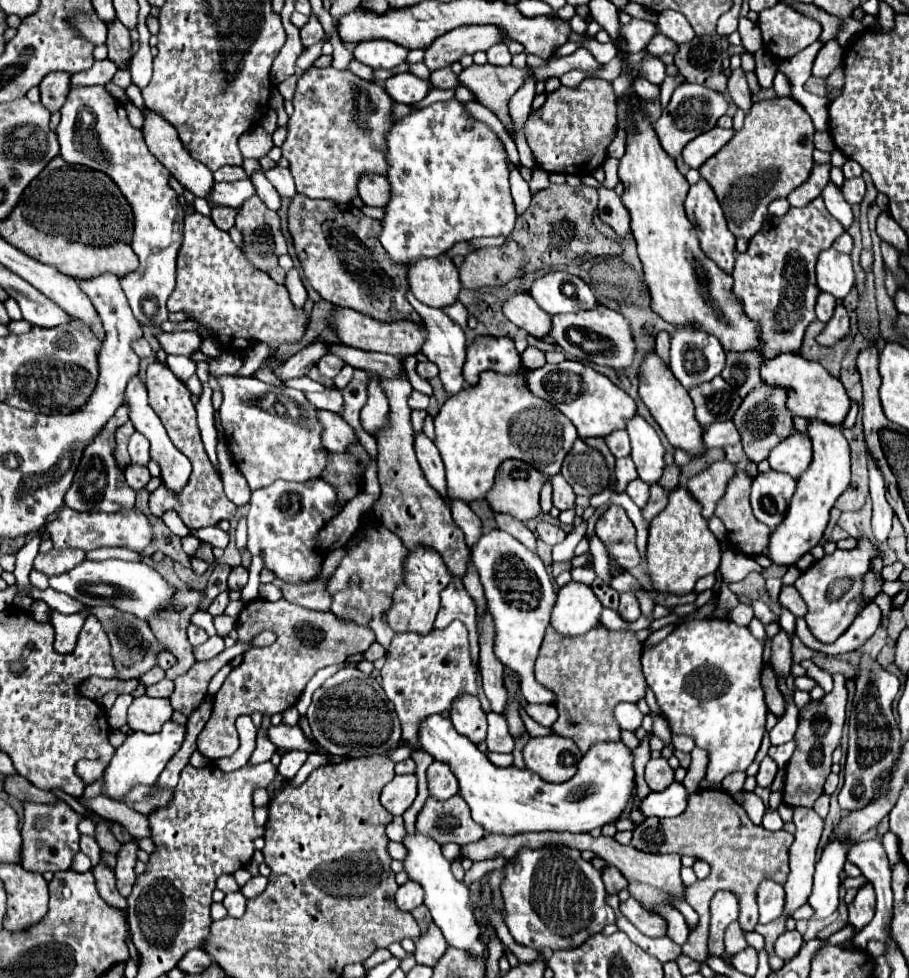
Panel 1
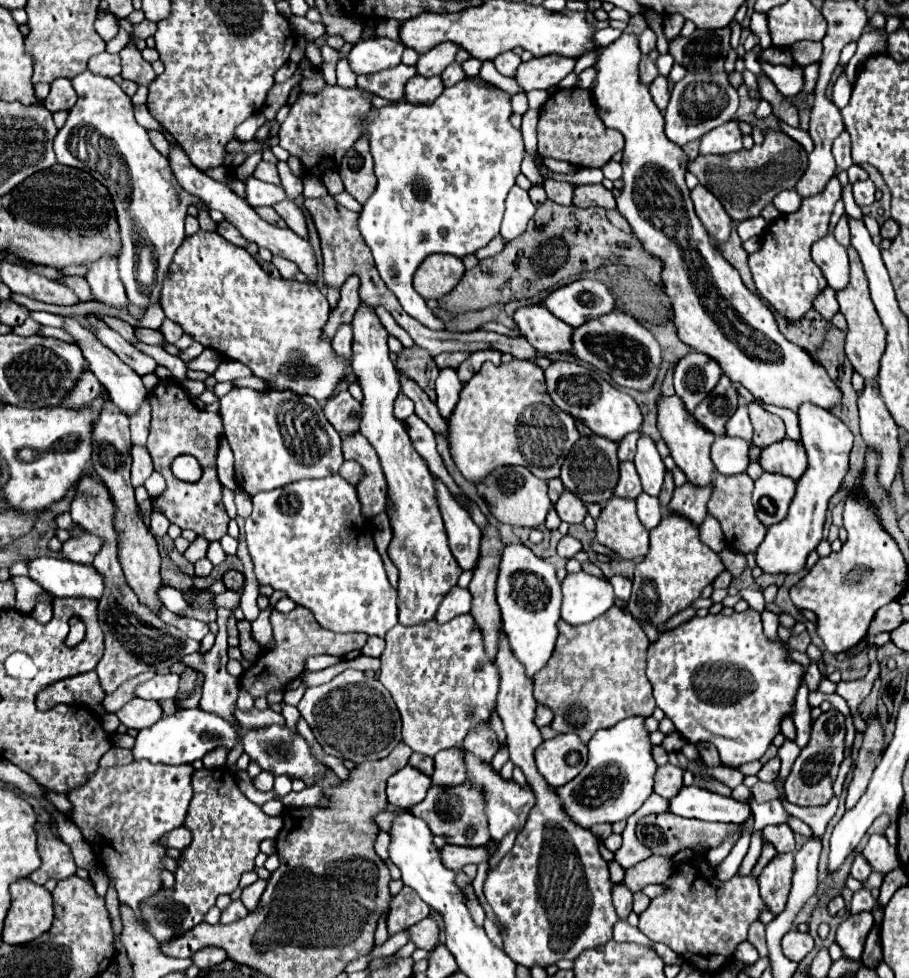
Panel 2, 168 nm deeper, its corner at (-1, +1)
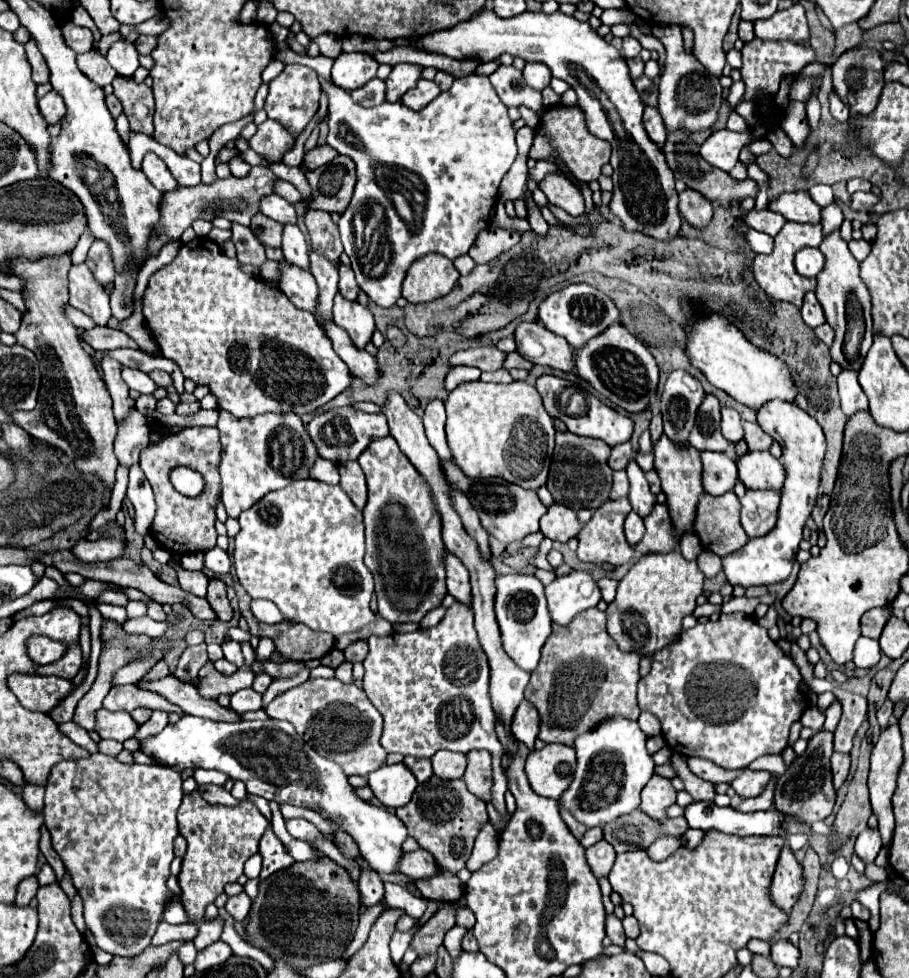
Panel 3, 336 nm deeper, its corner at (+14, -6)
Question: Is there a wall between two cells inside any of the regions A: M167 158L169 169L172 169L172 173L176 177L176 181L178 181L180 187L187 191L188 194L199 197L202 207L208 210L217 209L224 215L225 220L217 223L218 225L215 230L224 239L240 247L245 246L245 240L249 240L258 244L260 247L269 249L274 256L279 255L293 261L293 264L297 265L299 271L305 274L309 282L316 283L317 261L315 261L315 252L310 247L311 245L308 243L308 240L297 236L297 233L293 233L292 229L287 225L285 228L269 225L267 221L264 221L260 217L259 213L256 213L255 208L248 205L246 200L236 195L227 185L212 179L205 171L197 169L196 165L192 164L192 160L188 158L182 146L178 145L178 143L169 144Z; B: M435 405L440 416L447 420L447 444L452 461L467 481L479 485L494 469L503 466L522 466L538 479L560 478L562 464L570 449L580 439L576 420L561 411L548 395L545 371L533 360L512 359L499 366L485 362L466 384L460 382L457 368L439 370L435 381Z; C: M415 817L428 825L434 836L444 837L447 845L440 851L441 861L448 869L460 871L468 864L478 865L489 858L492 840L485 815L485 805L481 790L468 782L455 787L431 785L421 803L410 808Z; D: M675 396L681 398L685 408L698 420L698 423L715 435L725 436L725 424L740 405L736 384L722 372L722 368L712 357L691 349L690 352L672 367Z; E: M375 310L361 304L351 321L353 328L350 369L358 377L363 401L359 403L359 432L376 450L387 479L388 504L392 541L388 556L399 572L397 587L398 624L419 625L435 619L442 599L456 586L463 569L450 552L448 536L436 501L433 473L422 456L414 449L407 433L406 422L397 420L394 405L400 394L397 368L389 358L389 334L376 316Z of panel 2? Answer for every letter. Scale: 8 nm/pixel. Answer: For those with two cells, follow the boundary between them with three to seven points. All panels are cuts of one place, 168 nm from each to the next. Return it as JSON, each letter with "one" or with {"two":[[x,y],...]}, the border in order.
{"A":{"two":[[225,220],[236,229],[245,239]]},"B":{"two":[[464,384],[459,390],[458,398],[447,419]]},"C":{"two":[[491,843],[474,847],[447,844]]},"D":{"two":[[722,373],[715,386],[695,406],[694,412]]},"E":"one"}

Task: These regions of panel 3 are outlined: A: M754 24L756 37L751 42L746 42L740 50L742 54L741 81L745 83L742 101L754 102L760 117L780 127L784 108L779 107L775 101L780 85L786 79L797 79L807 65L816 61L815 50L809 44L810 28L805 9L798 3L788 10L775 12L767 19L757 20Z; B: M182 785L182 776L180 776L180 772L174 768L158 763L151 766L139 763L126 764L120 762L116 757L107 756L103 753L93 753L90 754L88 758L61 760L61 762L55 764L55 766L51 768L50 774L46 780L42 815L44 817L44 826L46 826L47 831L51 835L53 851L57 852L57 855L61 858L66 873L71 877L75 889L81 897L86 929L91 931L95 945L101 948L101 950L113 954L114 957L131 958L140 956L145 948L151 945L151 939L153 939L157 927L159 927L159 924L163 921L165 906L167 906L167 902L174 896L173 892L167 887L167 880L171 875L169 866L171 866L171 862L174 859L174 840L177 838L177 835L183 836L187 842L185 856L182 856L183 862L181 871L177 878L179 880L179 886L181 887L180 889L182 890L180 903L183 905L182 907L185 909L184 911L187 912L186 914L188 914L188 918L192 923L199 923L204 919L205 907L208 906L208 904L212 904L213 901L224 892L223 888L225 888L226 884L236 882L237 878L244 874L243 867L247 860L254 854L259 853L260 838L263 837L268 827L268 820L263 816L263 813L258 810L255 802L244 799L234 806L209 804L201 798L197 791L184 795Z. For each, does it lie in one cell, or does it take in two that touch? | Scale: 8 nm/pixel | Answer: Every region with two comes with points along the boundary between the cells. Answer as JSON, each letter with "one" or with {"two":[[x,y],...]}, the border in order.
{"A":{"two":[[756,37],[770,40],[808,41]]},"B":{"two":[[184,795],[176,811],[178,834]]}}

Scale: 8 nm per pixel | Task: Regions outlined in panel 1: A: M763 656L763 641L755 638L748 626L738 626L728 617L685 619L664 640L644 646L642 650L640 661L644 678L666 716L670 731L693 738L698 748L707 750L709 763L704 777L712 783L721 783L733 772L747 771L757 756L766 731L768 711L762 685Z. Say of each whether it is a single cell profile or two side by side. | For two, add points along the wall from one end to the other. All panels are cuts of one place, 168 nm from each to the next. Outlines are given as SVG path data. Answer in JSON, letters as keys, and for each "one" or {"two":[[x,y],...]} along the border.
{"A":"one"}

